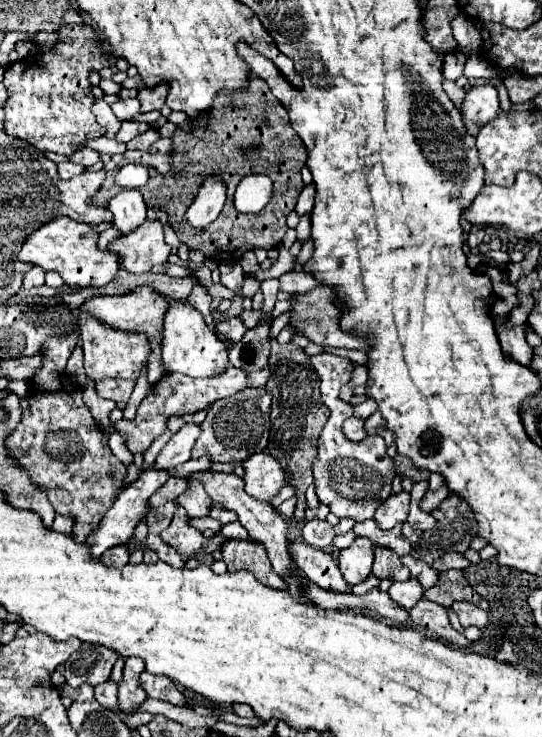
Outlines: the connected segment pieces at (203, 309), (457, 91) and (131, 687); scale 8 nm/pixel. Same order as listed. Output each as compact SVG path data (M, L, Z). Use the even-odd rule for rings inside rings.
M196 285L187 299L202 313L206 324L216 333L217 337L226 345L227 349L230 349L232 346L226 341L226 337L220 335L214 327L214 321L210 311L212 298L206 290L201 285Z
M444 79L442 81L442 85L444 85L444 89L446 89L446 93L448 93L448 97L460 107L460 103L462 103L462 99L464 99L464 89L460 89L454 81L450 81L450 79Z
M128 657L124 665L124 677L118 683L118 701L120 709L126 713L132 713L136 705L140 705L146 699L144 689L140 687L140 673L144 671L142 661L136 657Z

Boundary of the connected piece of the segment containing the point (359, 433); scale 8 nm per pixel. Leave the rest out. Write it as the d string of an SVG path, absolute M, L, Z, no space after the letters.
M354 415L344 421L342 431L344 431L344 435L346 435L350 441L362 441L362 439L366 437L366 433L364 433L364 421L358 419L358 417L354 417Z

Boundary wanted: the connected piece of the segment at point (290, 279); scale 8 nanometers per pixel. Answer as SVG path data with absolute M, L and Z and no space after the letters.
M288 271L279 279L280 290L288 293L308 293L310 289L318 287L318 281L310 277L306 271Z

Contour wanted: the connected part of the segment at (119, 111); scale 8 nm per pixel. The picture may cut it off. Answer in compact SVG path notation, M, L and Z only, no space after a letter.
M120 99L112 105L112 111L114 115L120 119L120 121L126 121L126 119L132 119L136 117L140 111L136 109L136 99Z

